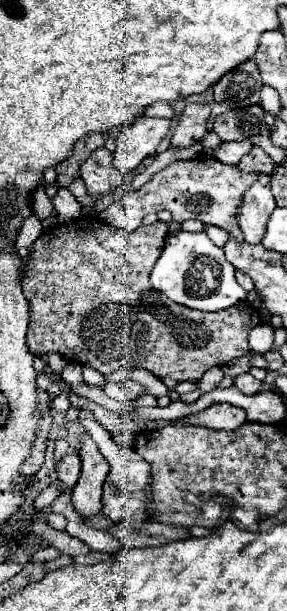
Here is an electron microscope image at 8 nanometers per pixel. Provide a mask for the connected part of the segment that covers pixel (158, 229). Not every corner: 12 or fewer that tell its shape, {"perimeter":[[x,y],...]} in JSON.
{"perimeter":[[165,222],[45,230],[21,282],[33,356],[169,390],[247,354],[251,306],[151,288]]}

